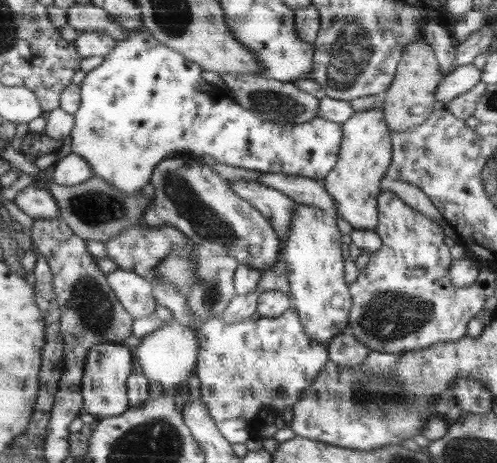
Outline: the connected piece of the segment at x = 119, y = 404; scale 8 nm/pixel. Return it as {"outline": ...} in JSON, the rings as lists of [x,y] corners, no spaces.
{"outline":[[[105,342],[92,346],[84,363],[81,389],[82,412],[88,412],[97,420],[101,420],[111,416],[120,416],[129,409],[126,382],[128,375],[133,371],[133,366],[133,349],[126,344]]]}

